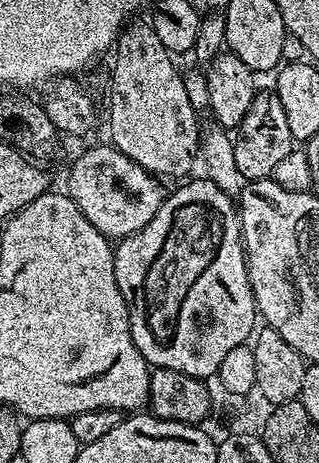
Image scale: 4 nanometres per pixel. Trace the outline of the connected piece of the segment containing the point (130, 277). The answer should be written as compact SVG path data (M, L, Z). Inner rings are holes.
M210 177L198 179L195 183L190 182L183 182L179 186L183 186L179 191L170 191L160 205L159 211L146 225L139 231L135 231L133 235L121 240L114 247L114 272L116 273L116 285L128 305L132 341L136 345L136 349L140 349L140 353L146 359L147 364L151 368L176 369L180 373L188 373L192 377L206 381L209 380L209 375L210 378L217 376L220 369L220 361L224 361L224 356L231 349L243 346L255 334L254 319L256 323L256 308L252 285L248 277L248 269L246 268L246 248L242 245L243 224L235 200L234 203L230 200L233 199L231 192L218 187Z

